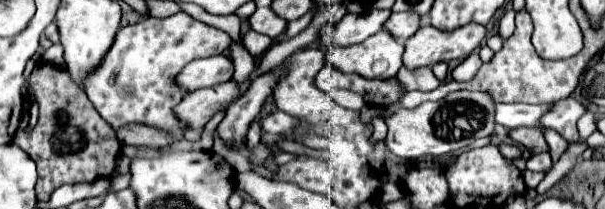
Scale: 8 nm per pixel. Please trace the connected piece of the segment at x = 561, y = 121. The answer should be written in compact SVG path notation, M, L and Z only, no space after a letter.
M564 98L562 102L556 102L550 114L542 118L542 124L560 132L568 142L578 142L580 136L576 130L576 122L584 112L586 110L580 102L576 102L574 98Z

